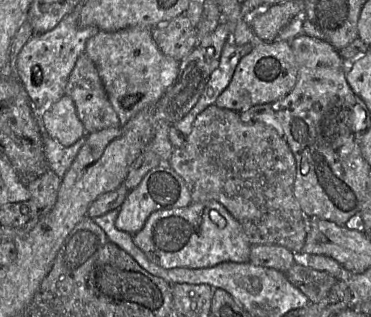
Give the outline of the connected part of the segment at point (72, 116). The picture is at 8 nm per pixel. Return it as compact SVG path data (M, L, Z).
M67 95L42 112L42 123L48 135L66 147L73 145L86 134L75 103Z

